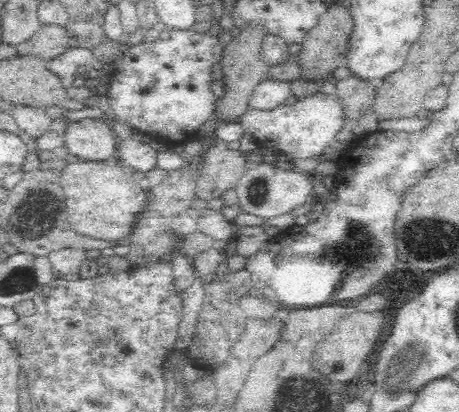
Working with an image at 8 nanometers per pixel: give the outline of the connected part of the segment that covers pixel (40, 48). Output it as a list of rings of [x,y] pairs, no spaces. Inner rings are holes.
[[[42,24],[30,39],[16,46],[18,55],[38,56],[45,61],[62,55],[70,47],[67,27],[51,24]]]

